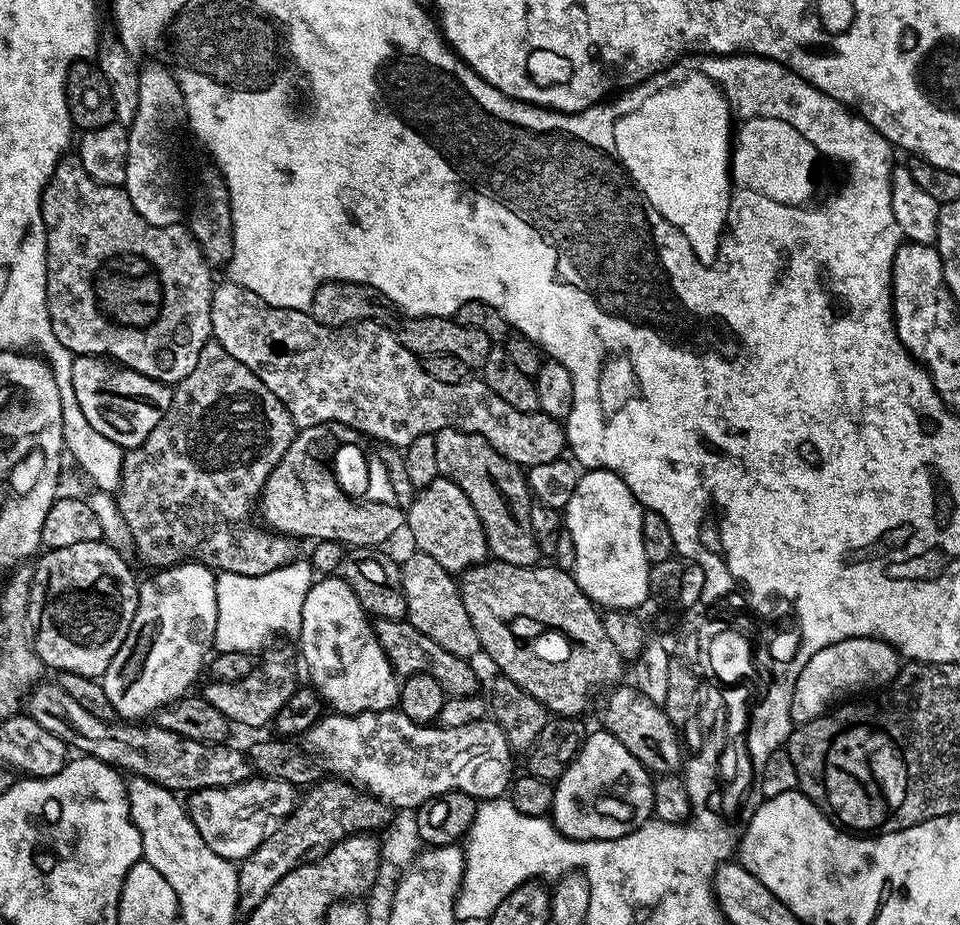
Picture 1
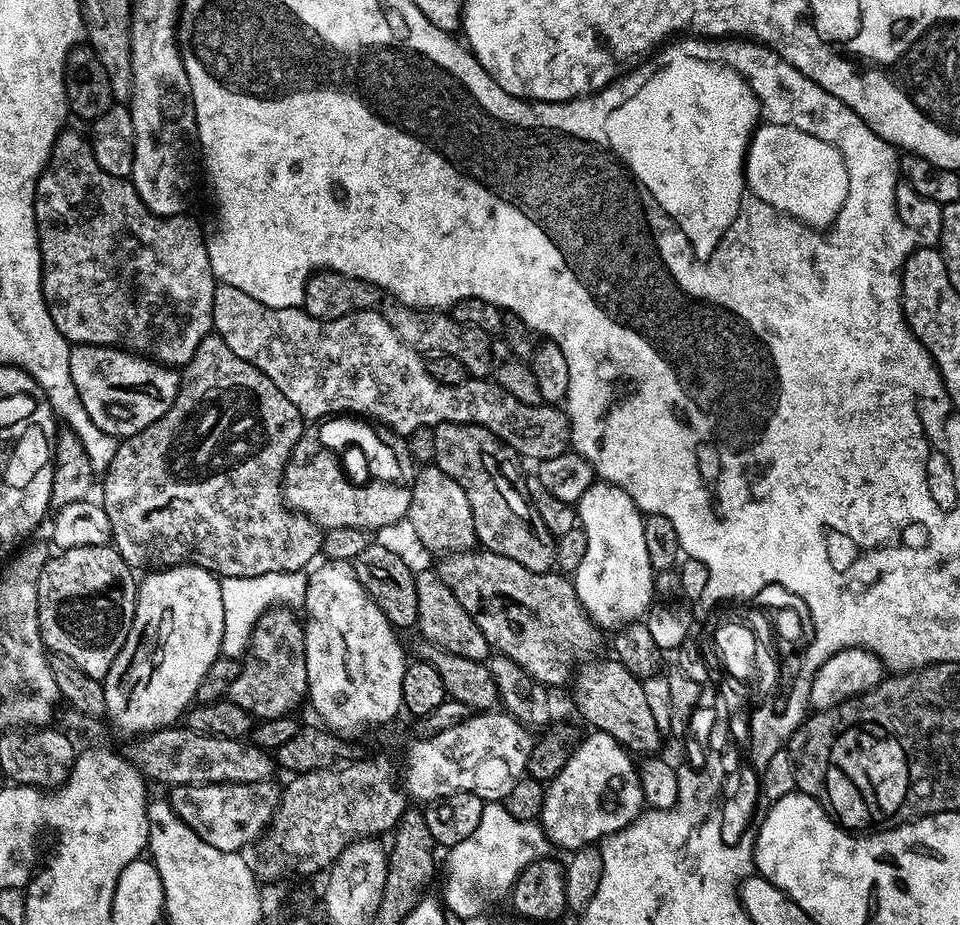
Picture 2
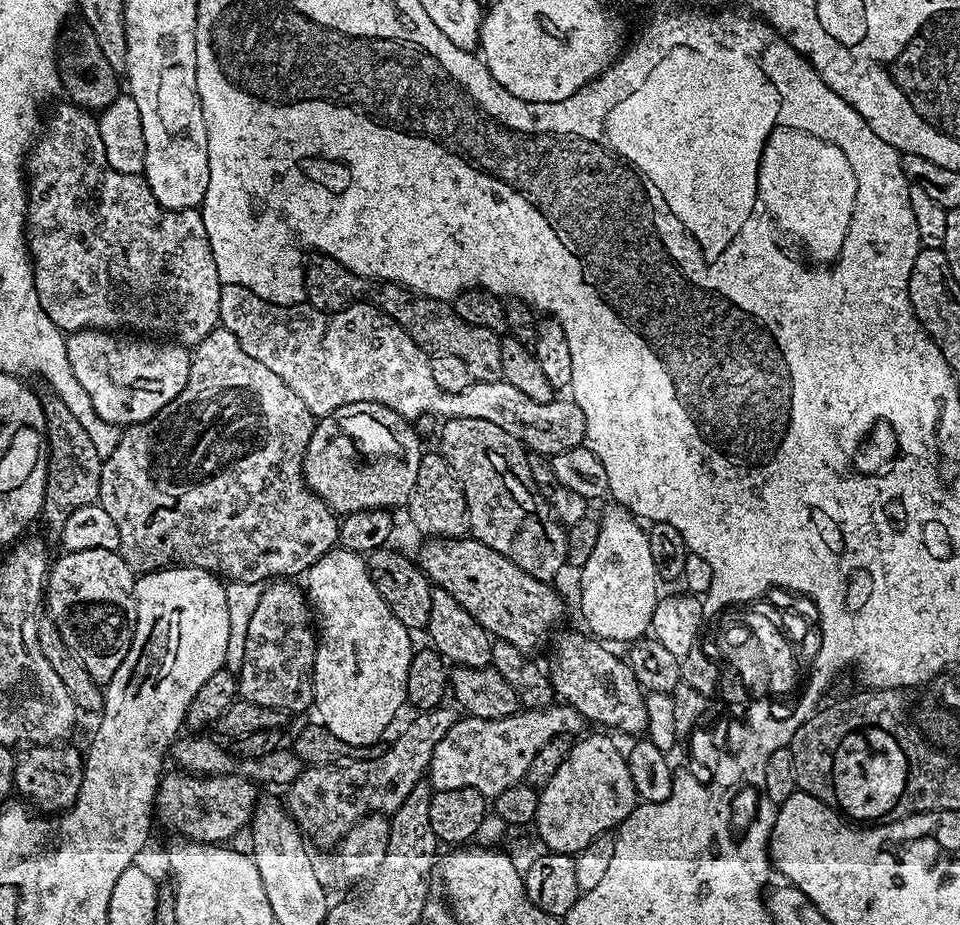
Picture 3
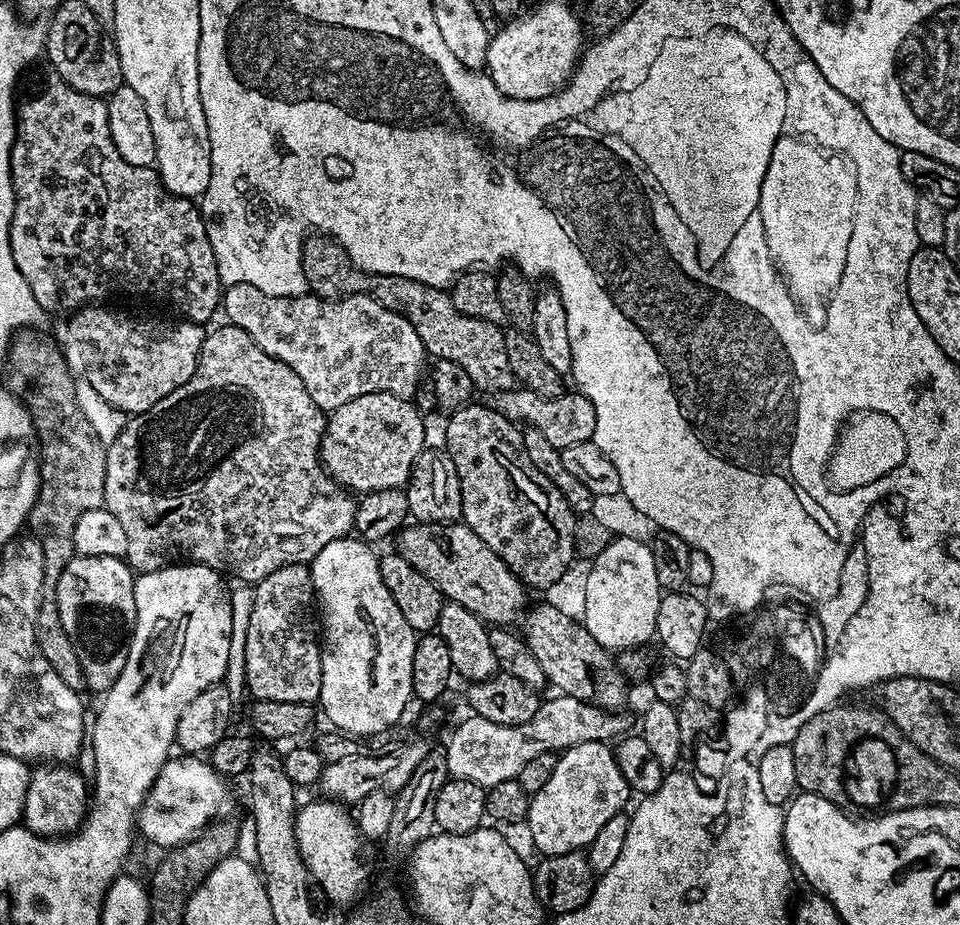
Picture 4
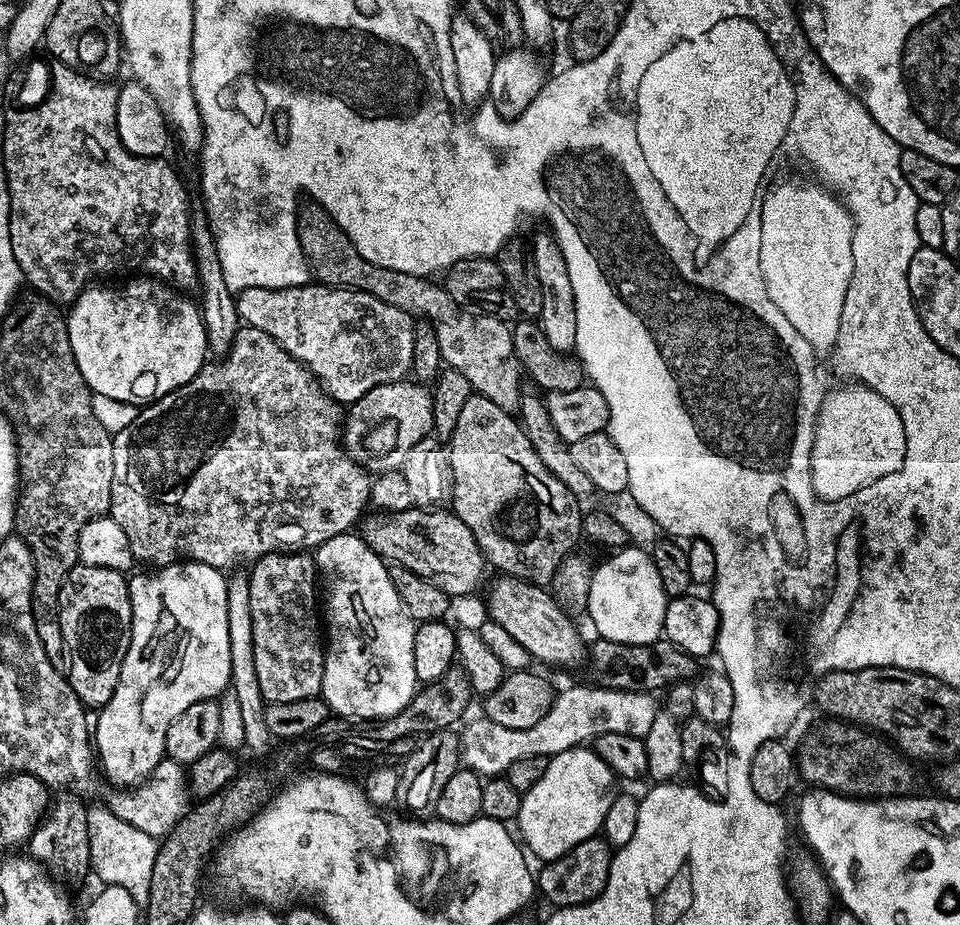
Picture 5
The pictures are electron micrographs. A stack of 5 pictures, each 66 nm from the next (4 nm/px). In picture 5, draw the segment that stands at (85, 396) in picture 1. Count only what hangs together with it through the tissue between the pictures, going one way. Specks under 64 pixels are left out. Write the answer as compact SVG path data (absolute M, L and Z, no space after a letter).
M132 278L129 280L132 281L125 288L96 288L100 286L89 286L84 289L84 293L70 306L70 311L66 316L68 333L70 334L70 348L74 354L74 358L78 362L78 370L82 374L82 378L95 395L105 396L111 400L126 402L127 404L147 406L153 400L162 399L167 392L178 390L178 386L182 386L186 382L193 380L198 374L200 367L206 363L207 356L204 355L209 355L210 349L208 346L206 326L201 316L201 305L196 300L194 302L188 297L191 295L177 290L173 285L159 278Z

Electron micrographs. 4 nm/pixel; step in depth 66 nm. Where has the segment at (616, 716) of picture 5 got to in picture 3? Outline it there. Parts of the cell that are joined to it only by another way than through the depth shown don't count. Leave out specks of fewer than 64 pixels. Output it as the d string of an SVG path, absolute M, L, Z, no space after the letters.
M563 702L553 703L546 708L520 710L515 716L497 720L465 715L457 719L456 724L450 726L446 738L434 746L426 776L432 779L436 792L473 788L486 798L493 798L502 794L502 790L507 787L524 780L534 754L538 754L538 750L542 750L542 746L546 746L546 742L550 742L553 736L571 737L572 732L583 733L584 727L584 717Z

